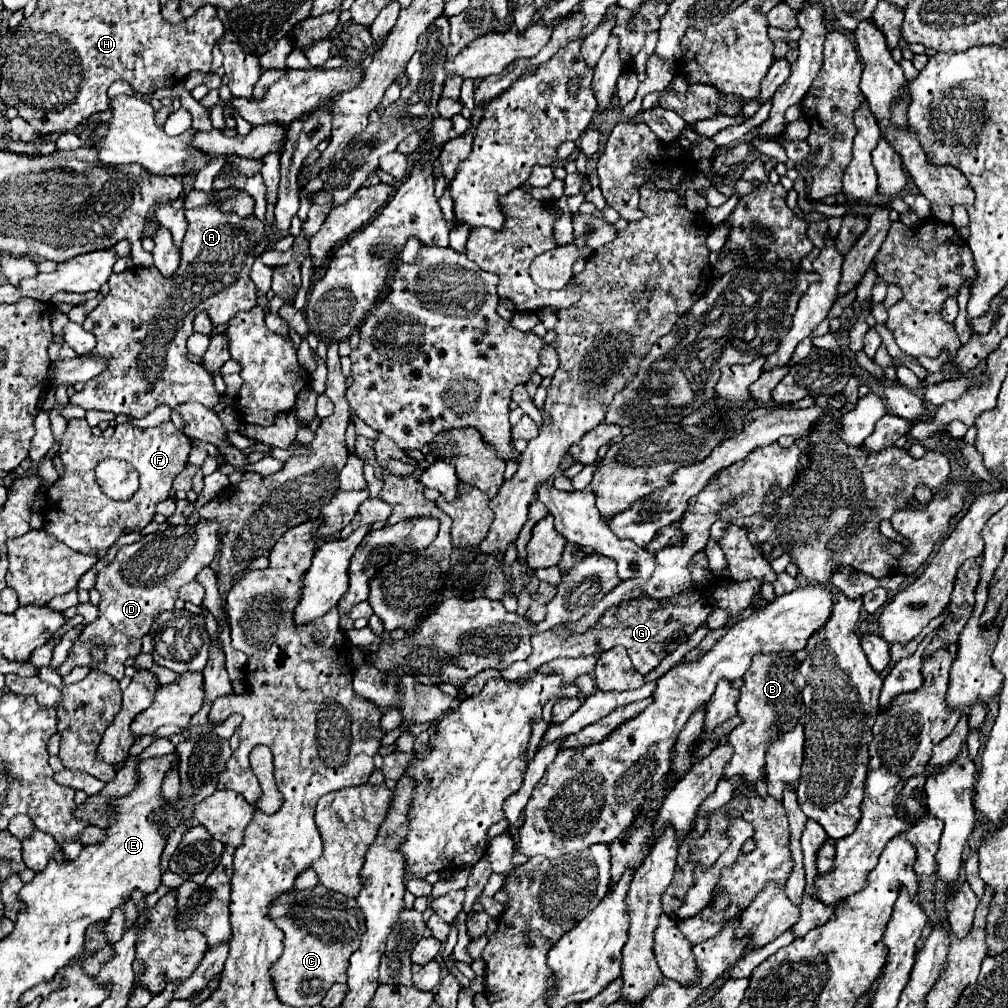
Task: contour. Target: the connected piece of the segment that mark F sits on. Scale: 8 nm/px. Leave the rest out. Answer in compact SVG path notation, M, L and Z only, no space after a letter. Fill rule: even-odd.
M86 418L68 420L68 428L60 440L60 458L64 474L48 488L42 516L46 518L44 530L56 540L64 542L74 552L94 554L98 560L106 556L114 542L130 532L140 532L156 514L156 504L168 500L174 478L186 468L190 438L182 436L168 420L156 428L136 428L132 424L118 424L110 438L94 436ZM118 458L130 462L140 474L140 490L126 502L114 502L102 494L94 482L94 468L98 460Z

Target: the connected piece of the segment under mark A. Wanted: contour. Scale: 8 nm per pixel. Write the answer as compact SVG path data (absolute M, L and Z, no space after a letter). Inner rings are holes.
M198 206L186 210L184 214L188 220L188 230L182 240L180 266L174 276L164 278L158 270L142 266L132 266L120 274L110 276L110 294L84 320L84 328L96 336L96 346L90 356L106 358L108 366L106 372L88 380L84 384L84 390L76 392L70 398L70 404L82 406L84 410L104 410L142 418L160 404L176 408L182 402L194 400L204 404L206 408L214 408L220 402L212 376L200 364L190 364L186 360L186 340L192 334L192 322L196 314L214 308L206 304L220 304L220 310L224 314L222 322L228 322L240 310L250 310L256 306L256 286L250 280L250 268L256 260L254 248L264 236L264 228L256 218L250 218L246 222L236 214L226 214L222 210L218 212L216 206Z

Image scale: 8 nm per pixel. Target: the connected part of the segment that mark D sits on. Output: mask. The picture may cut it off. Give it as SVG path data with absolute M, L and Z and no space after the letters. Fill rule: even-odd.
M198 522L194 526L180 524L162 532L148 534L144 540L120 548L116 558L98 574L96 590L102 596L98 604L100 618L82 630L68 654L68 660L60 666L60 674L66 676L76 666L92 666L112 674L114 680L122 680L124 660L140 654L142 636L152 628L154 620L162 612L174 610L180 586L194 580L204 566L210 566L218 554L218 548L220 538L216 522ZM98 640L112 640L112 654L106 656L106 662L94 662L90 654Z

